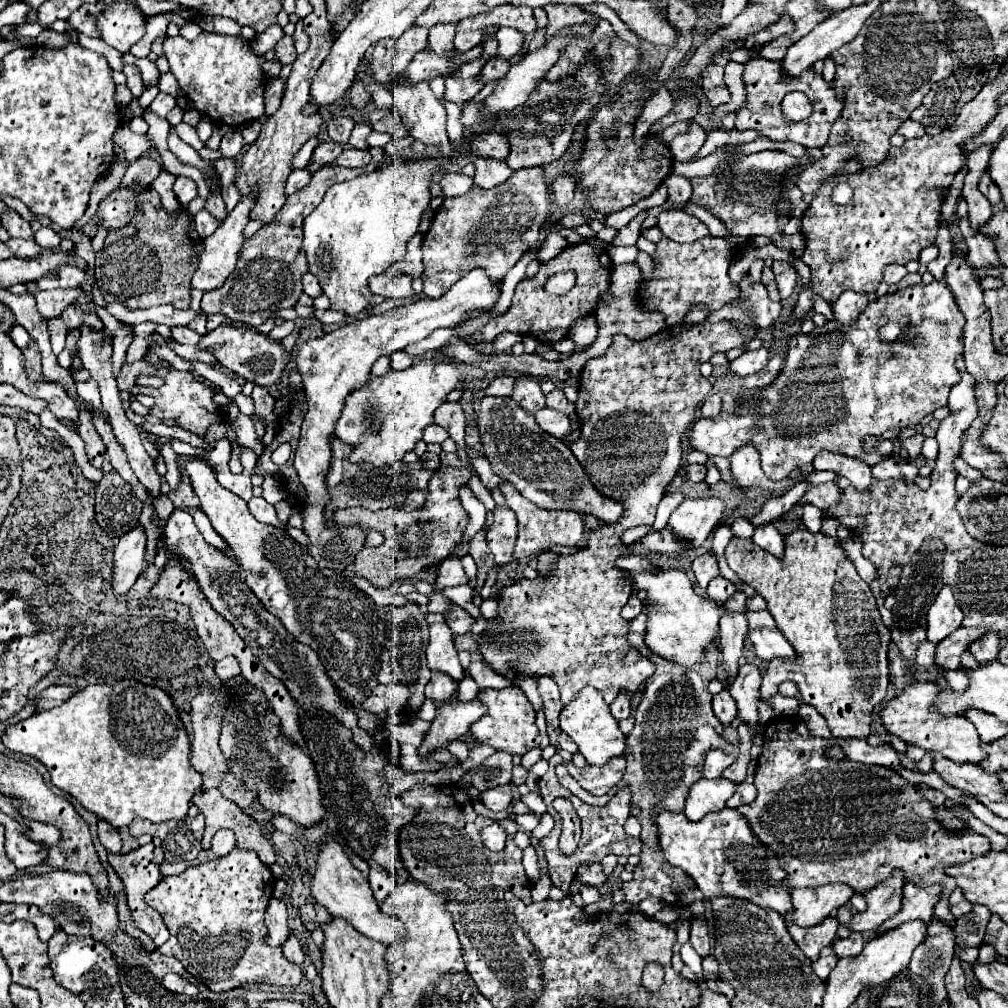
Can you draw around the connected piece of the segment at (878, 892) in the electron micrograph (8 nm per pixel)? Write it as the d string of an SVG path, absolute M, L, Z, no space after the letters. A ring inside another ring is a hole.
M895 872L887 882L881 882L873 890L865 894L867 898L867 910L857 912L849 928L853 932L875 932L887 918L899 912L901 908L901 892L903 892L903 876Z

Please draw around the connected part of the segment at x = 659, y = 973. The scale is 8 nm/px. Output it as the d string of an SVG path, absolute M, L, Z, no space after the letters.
M657 962L655 964L647 964L647 968L643 970L643 986L647 988L647 990L659 990L659 986L661 986L661 982L663 982L663 966L659 966Z

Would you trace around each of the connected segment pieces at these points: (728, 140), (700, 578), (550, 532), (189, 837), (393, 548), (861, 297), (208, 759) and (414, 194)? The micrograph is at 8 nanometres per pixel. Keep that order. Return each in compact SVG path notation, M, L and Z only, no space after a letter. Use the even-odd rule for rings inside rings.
M711 130L707 134L706 141L699 152L694 158L703 158L711 152L715 152L715 148L721 148L721 146L727 146L727 144L747 144L751 140L755 140L759 136L759 132L751 132L751 130L745 130L745 132L739 132L739 130Z
M709 552L705 554L699 554L695 560L693 560L693 574L695 574L695 580L699 584L701 590L707 588L709 580L719 576L719 568L717 568L717 560L715 556L711 556Z
M505 484L499 488L509 504L509 508L517 514L519 520L519 538L515 544L515 558L523 560L529 556L539 556L549 544L565 544L565 546L577 546L579 542L583 542L585 534L587 534L587 526L583 522L583 516L579 512L565 512L565 510L541 510L539 506L535 506L533 502L529 502L527 498L523 498L515 486Z
M203 816L185 818L185 820L169 820L161 824L153 824L143 818L135 818L129 824L129 834L139 838L141 834L151 834L161 838L161 848L167 862L193 862L201 852L201 836L203 836Z
M441 464L439 470L429 480L429 496L425 500L425 506L419 512L403 512L399 508L387 508L375 512L365 508L349 508L337 512L335 514L337 524L373 528L385 536L381 546L359 552L355 564L347 568L347 578L359 576L369 580L375 588L389 588L393 582L409 578L421 572L423 568L439 566L459 544L459 538L463 538L465 534L469 516L461 506L459 488L467 484L469 478L471 472L465 468L453 468Z
M845 290L833 304L833 312L839 324L843 326L851 326L851 322L855 322L855 318L859 318L859 314L867 308L867 304L875 302L875 292L873 294L863 294L863 292L853 292L853 290Z
M223 684L217 690L207 690L207 692L199 692L195 696L195 700L191 702L191 720L193 720L193 744L191 744L191 764L193 768L203 776L203 790L209 788L217 788L221 794L225 794L227 800L239 804L241 810L245 810L257 796L255 792L247 790L243 786L241 780L233 778L227 770L227 762L225 756L219 750L219 730L221 730L221 720L223 720L223 706L227 706L229 702L229 694L223 688Z
M481 124L465 126L463 128L463 142L461 144L451 144L451 154L443 154L439 146L425 146L425 160L427 162L403 162L403 160L391 160L389 164L383 164L383 168L377 168L369 174L361 174L353 180L333 184L323 202L305 218L303 224L303 250L307 252L309 260L309 272L315 274L321 282L323 294L331 300L331 310L343 310L349 316L359 316L371 300L371 290L369 290L369 278L373 274L385 272L391 264L395 264L399 258L405 256L405 246L407 242L417 234L417 226L421 220L421 214L427 210L431 194L429 186L433 182L433 174L447 170L463 152L471 150L471 140L473 136L487 134L489 128Z

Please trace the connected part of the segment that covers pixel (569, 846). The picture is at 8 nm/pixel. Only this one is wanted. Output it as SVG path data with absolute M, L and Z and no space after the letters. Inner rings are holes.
M567 826L567 830L563 830L561 840L559 840L561 852L563 852L563 854L575 852L579 838L581 838L581 826Z

